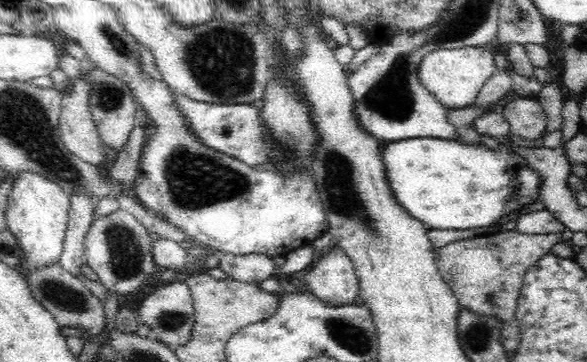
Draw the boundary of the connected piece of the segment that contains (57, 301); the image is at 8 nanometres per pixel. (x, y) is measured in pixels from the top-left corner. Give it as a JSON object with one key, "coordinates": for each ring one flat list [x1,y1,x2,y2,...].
{"coordinates":[[59,263,30,271,25,277,32,296,54,316,54,320,60,327,87,329,84,343,89,342,94,336,98,336,98,333,104,329,106,316,102,307,103,302,94,296,81,280,66,271]]}

